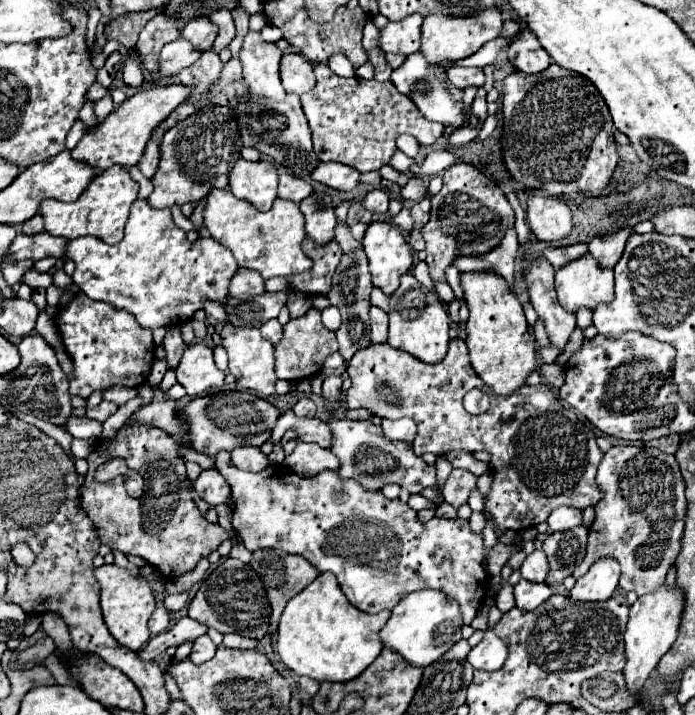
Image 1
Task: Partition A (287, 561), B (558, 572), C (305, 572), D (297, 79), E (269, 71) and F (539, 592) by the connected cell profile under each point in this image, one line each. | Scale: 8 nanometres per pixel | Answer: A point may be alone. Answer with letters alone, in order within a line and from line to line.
A C
B
D
E
F

